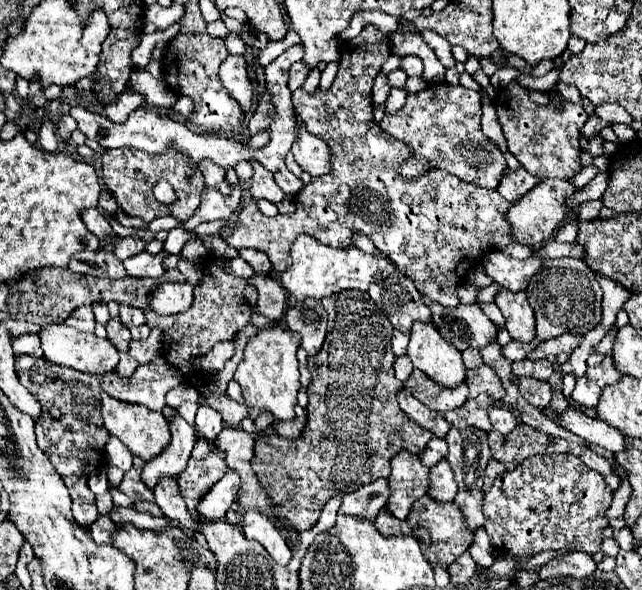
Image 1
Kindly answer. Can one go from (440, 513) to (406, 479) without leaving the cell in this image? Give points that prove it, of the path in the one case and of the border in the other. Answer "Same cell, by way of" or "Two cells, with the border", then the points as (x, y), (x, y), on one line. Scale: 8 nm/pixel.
Two cells, with the border (386, 507), (386, 511), (389, 511), (396, 519), (398, 519), (398, 521), (405, 521), (408, 518), (408, 515), (410, 514), (413, 502), (427, 495)

